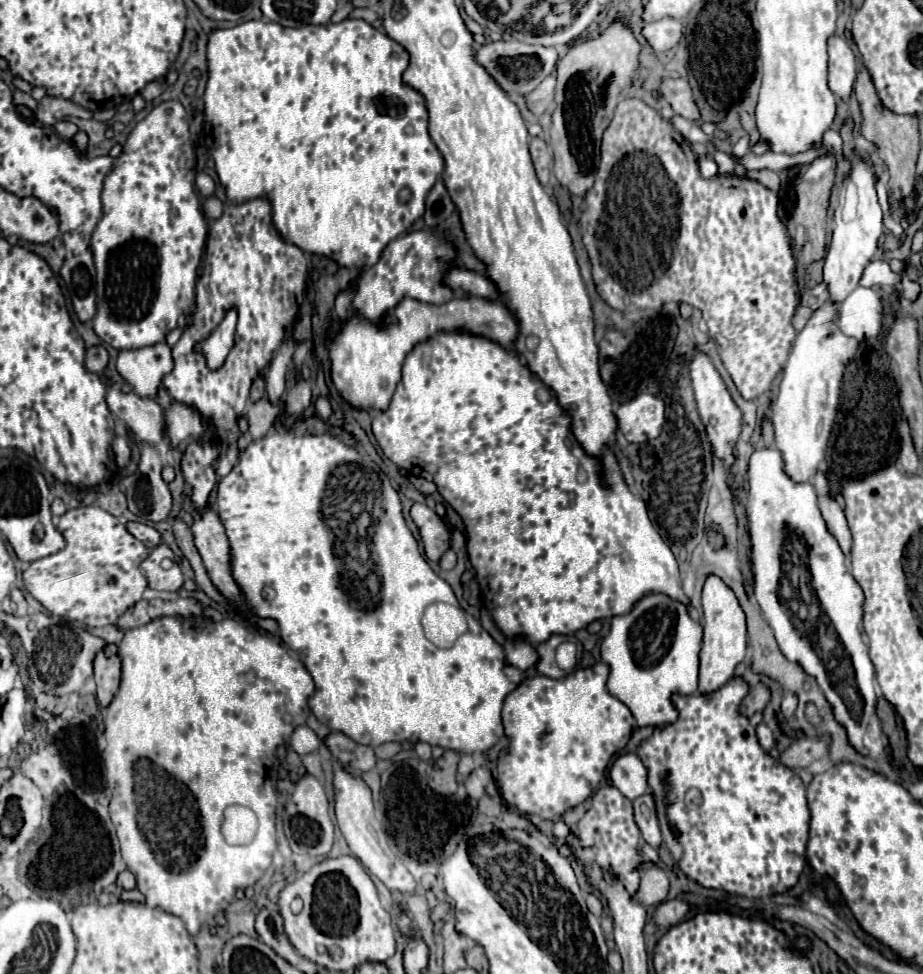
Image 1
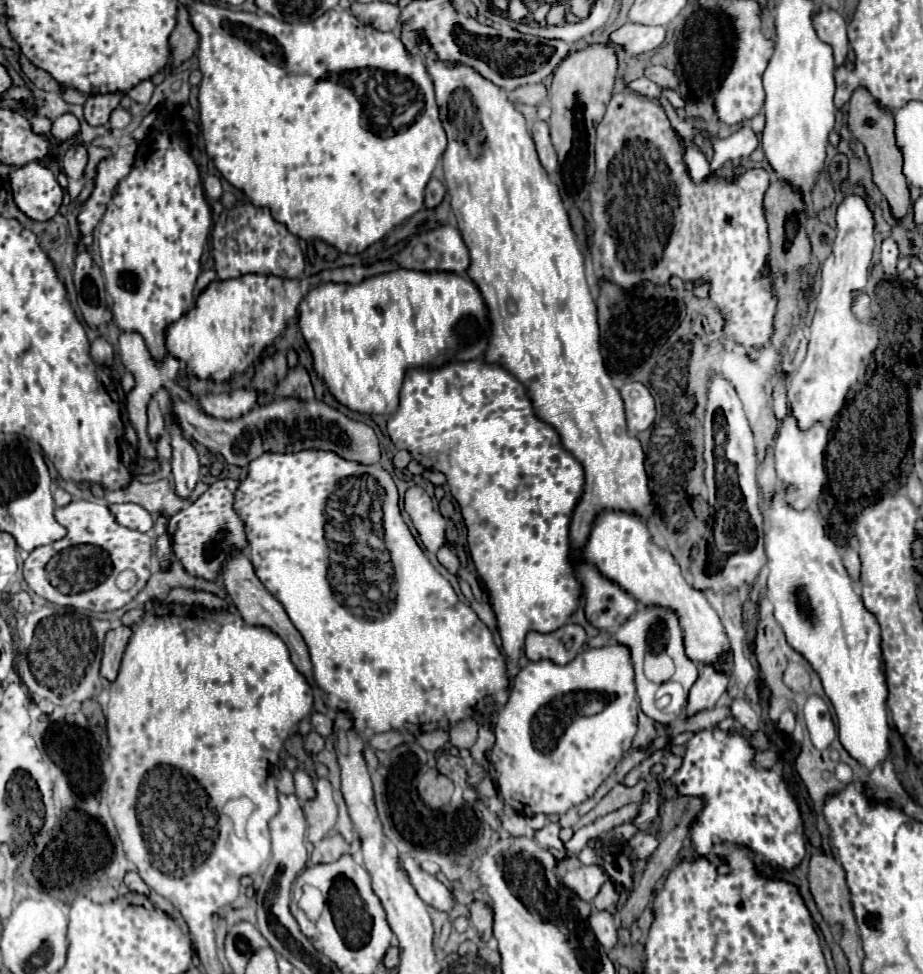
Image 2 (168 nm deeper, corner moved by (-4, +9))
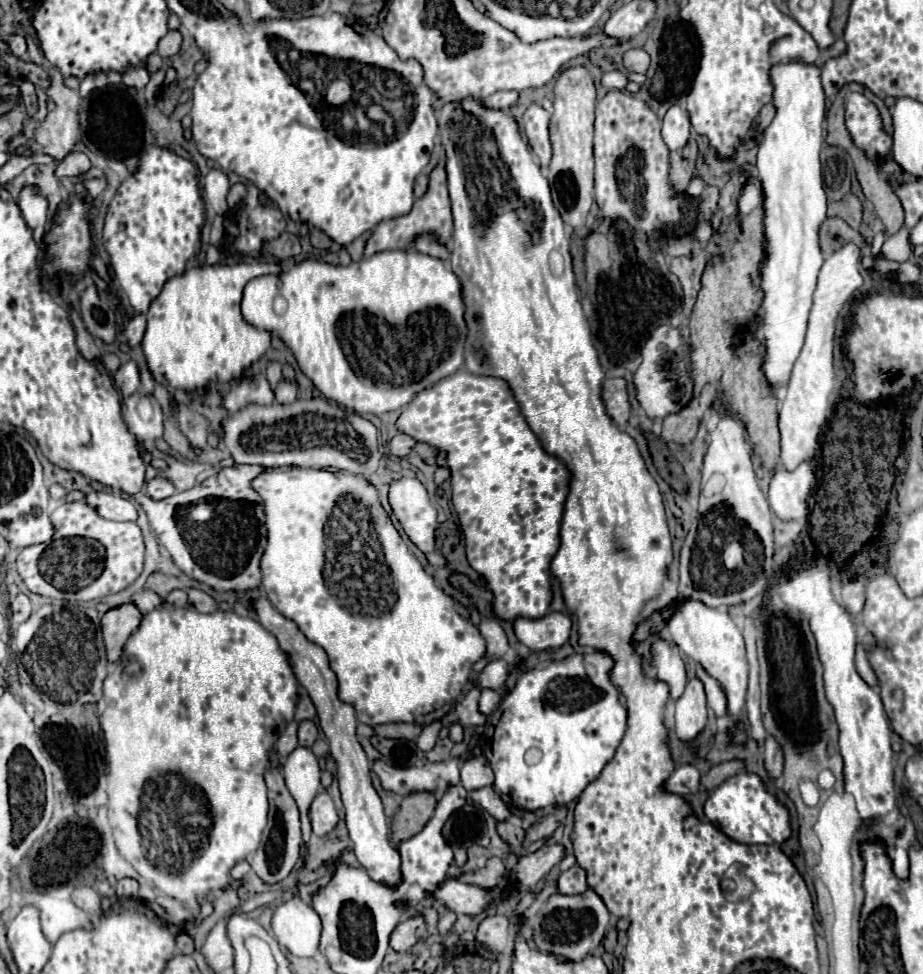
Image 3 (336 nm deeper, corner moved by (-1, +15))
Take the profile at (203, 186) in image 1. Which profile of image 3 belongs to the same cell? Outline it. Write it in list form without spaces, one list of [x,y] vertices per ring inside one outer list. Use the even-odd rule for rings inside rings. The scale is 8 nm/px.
[[[213,168],[207,176],[205,176],[205,184],[203,184],[203,192],[207,202],[211,204],[211,208],[217,214],[225,214],[227,212],[227,202],[225,196],[229,192],[229,178],[221,168]]]

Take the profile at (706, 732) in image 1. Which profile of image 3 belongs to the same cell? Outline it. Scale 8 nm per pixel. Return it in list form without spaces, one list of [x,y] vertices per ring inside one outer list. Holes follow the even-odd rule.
[[[733,776],[727,778],[711,798],[705,802],[705,816],[715,828],[719,828],[725,836],[735,842],[745,844],[781,844],[791,836],[789,828],[789,812],[783,804],[777,802],[773,794],[769,794],[759,776]]]

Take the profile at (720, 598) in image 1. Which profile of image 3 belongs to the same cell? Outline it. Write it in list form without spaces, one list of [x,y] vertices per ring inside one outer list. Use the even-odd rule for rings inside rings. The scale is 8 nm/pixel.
[[[693,678],[687,682],[685,692],[675,702],[675,732],[679,740],[695,740],[707,724],[707,706],[703,684]]]

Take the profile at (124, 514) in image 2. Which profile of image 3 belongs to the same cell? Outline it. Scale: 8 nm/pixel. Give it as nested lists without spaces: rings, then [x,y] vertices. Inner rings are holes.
[[[89,492],[85,496],[87,504],[103,518],[117,520],[117,522],[135,522],[137,520],[137,508],[131,500],[107,492]]]

